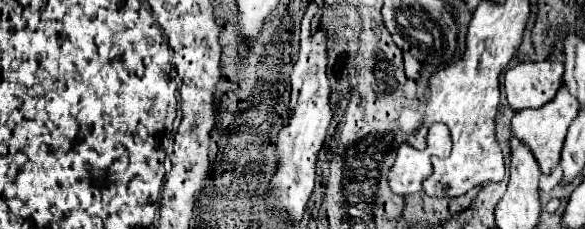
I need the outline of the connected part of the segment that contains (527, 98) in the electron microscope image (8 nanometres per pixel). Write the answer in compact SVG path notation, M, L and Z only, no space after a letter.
M555 61L519 63L505 73L507 101L515 111L527 107L543 107L553 101L563 83L565 65Z

